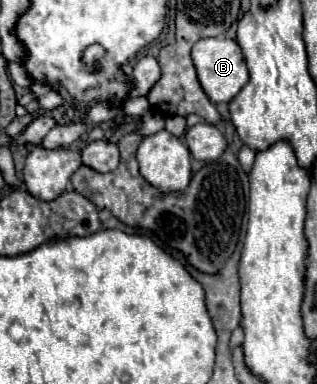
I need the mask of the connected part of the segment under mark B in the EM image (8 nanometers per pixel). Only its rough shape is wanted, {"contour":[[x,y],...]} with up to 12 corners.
{"contour":[[224,36],[192,48],[198,80],[214,104],[248,82],[242,50]]}

